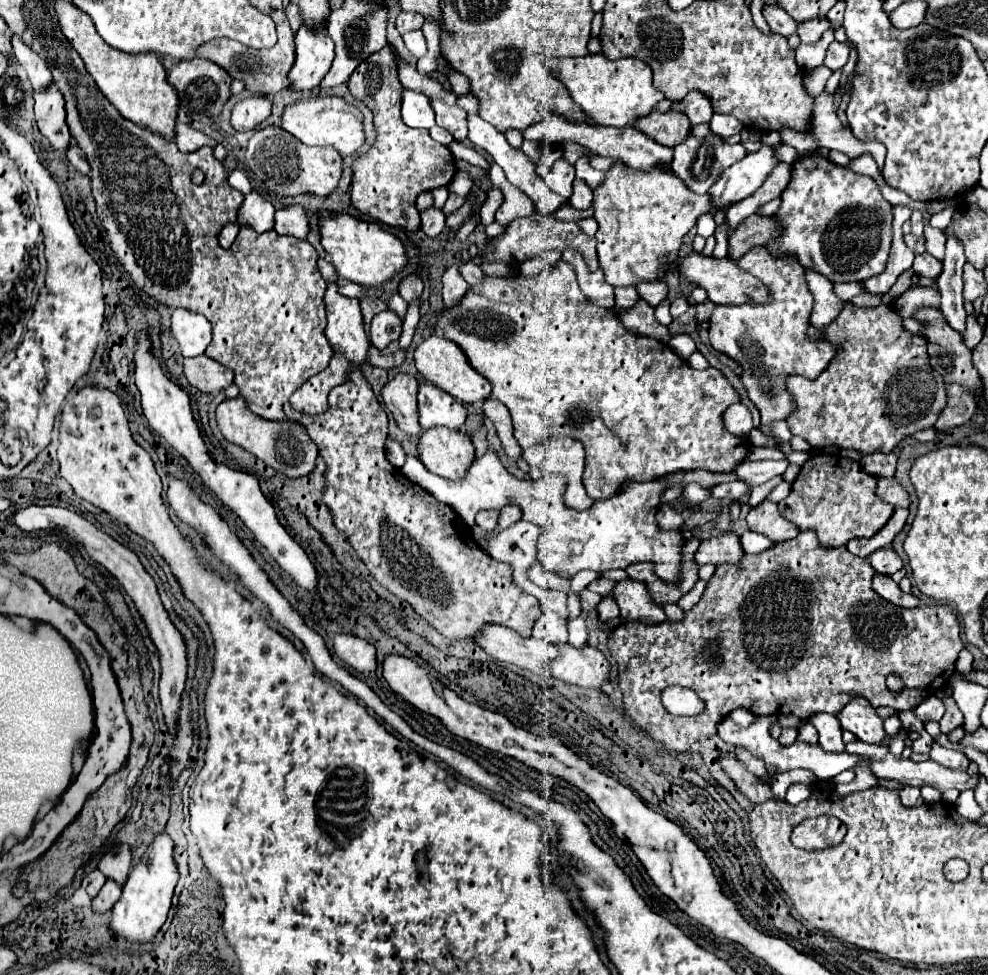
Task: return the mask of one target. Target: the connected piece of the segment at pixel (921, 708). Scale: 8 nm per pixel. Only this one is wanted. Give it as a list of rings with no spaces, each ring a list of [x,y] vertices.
[[[928,697],[928,699],[924,699],[924,701],[922,701],[916,709],[912,709],[912,711],[914,711],[916,717],[920,717],[922,721],[928,721],[928,719],[940,721],[942,715],[944,715],[944,711],[946,711],[946,707],[944,707],[944,703],[942,703],[940,699]]]

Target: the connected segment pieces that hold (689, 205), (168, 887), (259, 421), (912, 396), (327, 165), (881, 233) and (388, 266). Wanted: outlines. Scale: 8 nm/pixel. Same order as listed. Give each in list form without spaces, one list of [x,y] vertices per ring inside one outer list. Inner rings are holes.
[[[616,163],[606,171],[606,181],[594,189],[594,219],[598,221],[598,259],[604,271],[604,279],[612,287],[636,287],[644,281],[662,279],[668,269],[676,263],[682,237],[696,225],[696,219],[708,213],[708,195],[696,195],[688,191],[672,171],[650,171],[640,173]]]
[[[162,831],[148,845],[142,859],[130,869],[130,875],[124,883],[122,897],[116,901],[112,909],[110,929],[116,935],[128,939],[130,943],[152,941],[166,921],[176,883],[178,883],[178,865],[174,861],[174,841]]]
[[[242,397],[222,401],[216,409],[216,419],[218,419],[218,427],[220,427],[222,435],[230,443],[244,447],[246,451],[250,451],[252,455],[262,459],[268,467],[280,471],[282,475],[294,479],[294,477],[306,477],[314,471],[318,447],[316,447],[316,443],[312,443],[312,439],[308,439],[308,433],[300,423],[266,421],[266,419],[254,415]]]
[[[846,305],[840,319],[826,329],[826,339],[838,349],[830,367],[826,367],[816,381],[808,381],[804,377],[792,377],[788,381],[788,391],[794,393],[794,401],[798,405],[796,413],[786,421],[794,435],[800,435],[812,447],[834,445],[838,449],[856,449],[862,455],[870,455],[890,453],[906,435],[930,429],[936,423],[946,403],[946,385],[928,363],[924,337],[902,329],[902,319],[898,317],[894,305]]]
[[[264,127],[256,131],[246,147],[246,163],[252,171],[254,179],[264,183],[266,191],[276,197],[314,193],[314,195],[330,195],[342,175],[342,157],[334,151],[334,147],[308,147],[300,143],[294,135],[282,131],[282,127]]]
[[[812,151],[792,163],[792,179],[782,193],[782,205],[774,213],[774,219],[784,227],[778,237],[766,243],[766,249],[776,259],[794,257],[804,269],[814,269],[832,283],[864,283],[886,269],[892,245],[892,205],[882,197],[880,187],[872,177],[838,167],[818,151]]]
[[[332,213],[330,217],[320,219],[318,227],[320,243],[330,255],[330,261],[336,267],[338,275],[352,283],[358,283],[362,287],[380,285],[406,265],[406,249],[400,239],[396,239],[376,223],[356,219],[350,213]]]

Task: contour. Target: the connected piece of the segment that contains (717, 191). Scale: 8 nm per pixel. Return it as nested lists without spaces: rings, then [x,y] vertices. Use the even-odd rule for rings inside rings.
[[[762,147],[758,153],[746,155],[742,161],[728,167],[720,179],[710,187],[712,215],[728,209],[730,205],[750,197],[766,179],[766,175],[778,165],[774,147]]]

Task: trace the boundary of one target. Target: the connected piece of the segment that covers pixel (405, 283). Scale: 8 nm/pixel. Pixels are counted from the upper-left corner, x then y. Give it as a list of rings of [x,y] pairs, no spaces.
[[[418,275],[404,277],[400,281],[400,285],[398,285],[398,293],[402,295],[404,301],[412,301],[412,299],[420,297],[422,295],[422,281],[420,281],[420,277]]]

